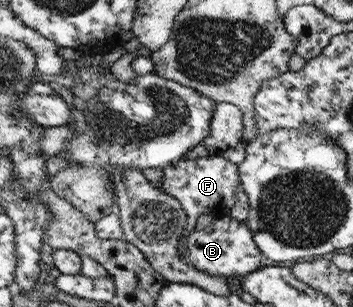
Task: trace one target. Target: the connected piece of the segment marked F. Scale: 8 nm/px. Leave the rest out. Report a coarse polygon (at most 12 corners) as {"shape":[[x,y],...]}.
{"shape":[[222,156],[163,169],[161,190],[198,217],[229,216],[238,167]]}

